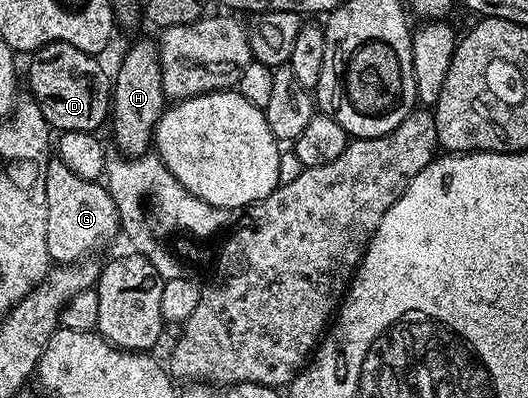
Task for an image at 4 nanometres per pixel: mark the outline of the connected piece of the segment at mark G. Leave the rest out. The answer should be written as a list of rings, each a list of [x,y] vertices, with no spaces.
[[[60,157],[50,158],[45,167],[47,185],[47,253],[54,264],[88,260],[96,247],[119,235],[115,201],[106,184],[77,175]]]

